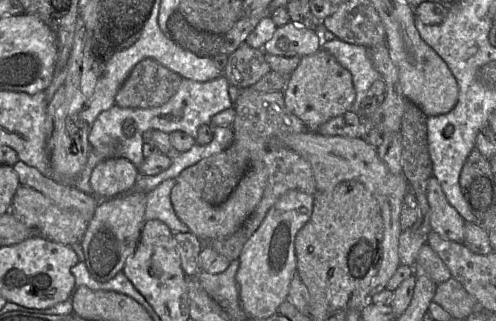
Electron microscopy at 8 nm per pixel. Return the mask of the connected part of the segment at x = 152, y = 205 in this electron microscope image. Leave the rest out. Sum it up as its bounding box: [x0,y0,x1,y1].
[145,179,189,233]

